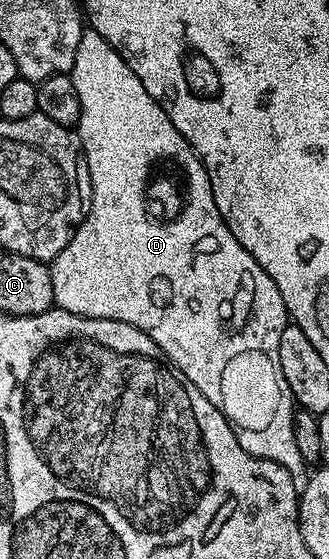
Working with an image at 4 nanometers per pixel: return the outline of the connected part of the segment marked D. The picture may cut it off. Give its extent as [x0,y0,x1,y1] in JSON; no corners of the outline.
[49,29,308,487]

